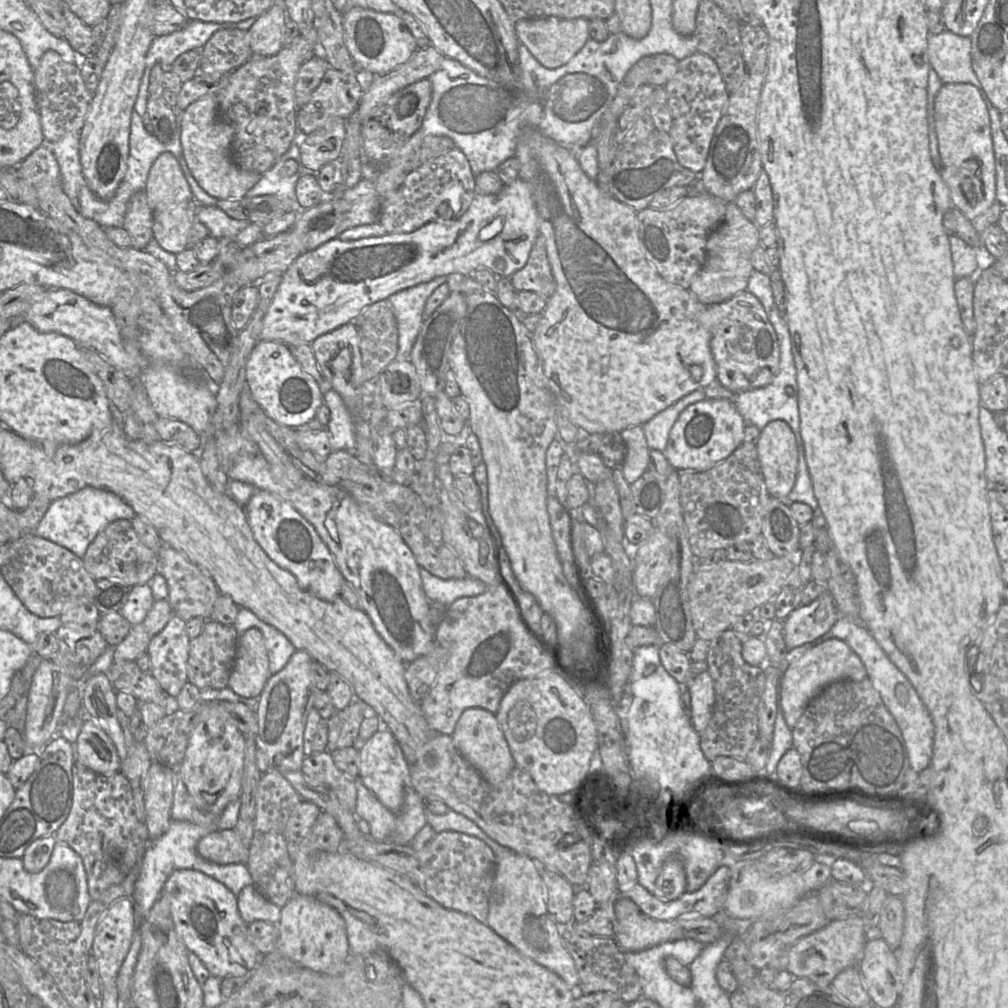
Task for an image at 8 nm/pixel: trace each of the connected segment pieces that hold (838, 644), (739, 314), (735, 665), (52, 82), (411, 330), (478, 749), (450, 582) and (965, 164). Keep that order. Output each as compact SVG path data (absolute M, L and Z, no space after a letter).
M831 638L812 647L793 661L782 677L782 709L786 724L793 729L808 704L832 682L860 681L866 677L867 672L862 661L844 641Z
M747 289L730 299L707 305L711 314L710 347L717 368L717 380L733 392L760 388L773 381L780 367L780 345L760 300Z
M729 628L709 641L706 658L712 677L715 705L712 717L702 734L700 747L708 761L719 756L746 760L758 736L757 707L766 683L766 665L751 666L741 655L743 637Z
M48 50L34 70L34 84L45 143L52 144L67 133L80 132L94 94L86 88L80 67L64 61L56 51Z
M448 276L434 279L403 289L388 297L398 327L398 351L396 359L409 359L424 320L424 307L427 299Z
M465 709L451 737L458 752L491 785L497 785L505 780L516 766L495 714L485 709Z
M421 567L419 573L427 599L442 609L458 598L483 594L488 588L484 582L469 575L462 579L441 579Z
M942 84L934 104L935 130L942 161L940 175L949 189L952 208L957 208L970 221L986 212L996 202L996 171L990 117L987 106L972 84Z

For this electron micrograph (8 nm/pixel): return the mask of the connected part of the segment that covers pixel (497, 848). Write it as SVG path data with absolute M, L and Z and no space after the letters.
M424 807L426 821L431 825L435 833L442 831L455 831L476 837L485 842L494 853L495 857L502 854L508 854L508 848L501 846L491 839L481 828L464 815L453 810L448 810L443 815L437 815Z

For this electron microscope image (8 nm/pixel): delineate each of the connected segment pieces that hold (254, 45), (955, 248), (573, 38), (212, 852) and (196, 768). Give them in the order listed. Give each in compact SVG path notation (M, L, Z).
M275 5L256 18L247 31L253 55L272 56L282 49L287 18L283 5Z
M957 235L949 236L953 275L955 281L964 277L974 277L980 262L986 255L982 248L973 248Z
M527 18L515 23L515 33L519 43L523 44L542 66L556 69L568 63L585 45L589 39L589 21L585 18Z
M234 829L216 830L203 837L196 846L197 853L204 859L221 865L246 864L249 847L246 847Z
M219 704L206 705L190 734L184 758L179 765L179 773L195 806L201 811L220 815L231 801L240 796L246 738L222 706Z

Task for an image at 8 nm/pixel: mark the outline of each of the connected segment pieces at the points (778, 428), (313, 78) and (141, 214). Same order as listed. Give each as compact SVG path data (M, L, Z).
M782 419L769 422L760 432L757 452L769 495L785 501L798 469L797 442L790 425Z
M317 54L312 55L301 65L294 86L298 109L309 102L312 92L319 86L329 67L329 63Z
M146 191L136 192L130 199L123 228L129 233L132 246L144 250L153 238L153 216L148 205Z

